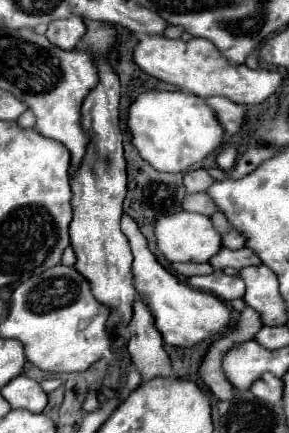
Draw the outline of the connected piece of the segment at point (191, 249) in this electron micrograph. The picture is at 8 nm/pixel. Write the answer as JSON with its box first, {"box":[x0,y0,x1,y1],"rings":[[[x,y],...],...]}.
{"box":[156,211,222,263],"rings":[[[176,211],[176,215],[164,215],[164,219],[158,219],[156,243],[170,263],[176,263],[176,261],[206,263],[210,261],[212,255],[216,255],[222,249],[222,237],[214,229],[212,219],[200,213],[190,213],[190,211]]]}

